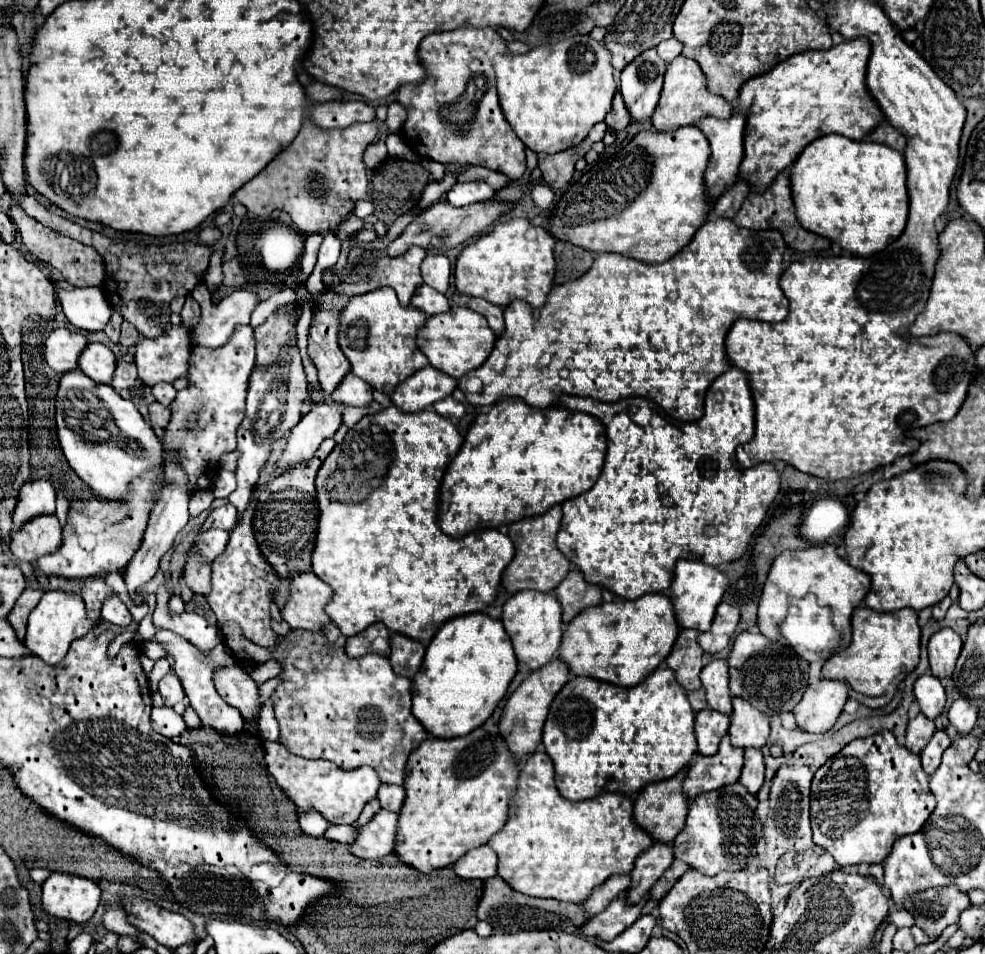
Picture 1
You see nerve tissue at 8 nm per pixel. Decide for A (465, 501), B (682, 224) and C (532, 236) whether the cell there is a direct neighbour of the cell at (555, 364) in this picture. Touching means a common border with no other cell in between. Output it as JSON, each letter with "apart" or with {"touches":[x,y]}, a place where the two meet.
{"A":{"touches":[523,401]},"B":{"touches":[662,261]},"C":{"touches":[531,304]}}

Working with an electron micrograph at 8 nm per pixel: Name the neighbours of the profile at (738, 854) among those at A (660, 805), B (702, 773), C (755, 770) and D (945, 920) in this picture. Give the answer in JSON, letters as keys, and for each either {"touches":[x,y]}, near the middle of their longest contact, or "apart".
{"A":{"touches":[684,823]},"B":{"touches":[714,789]},"C":{"touches":[746,788]},"D":"apart"}

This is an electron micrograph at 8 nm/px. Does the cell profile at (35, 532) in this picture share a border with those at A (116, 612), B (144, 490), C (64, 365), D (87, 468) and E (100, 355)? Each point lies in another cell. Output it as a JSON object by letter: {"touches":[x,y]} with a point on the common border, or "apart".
{"A":"apart","B":{"touches":[56,551]},"C":"apart","D":"apart","E":"apart"}

